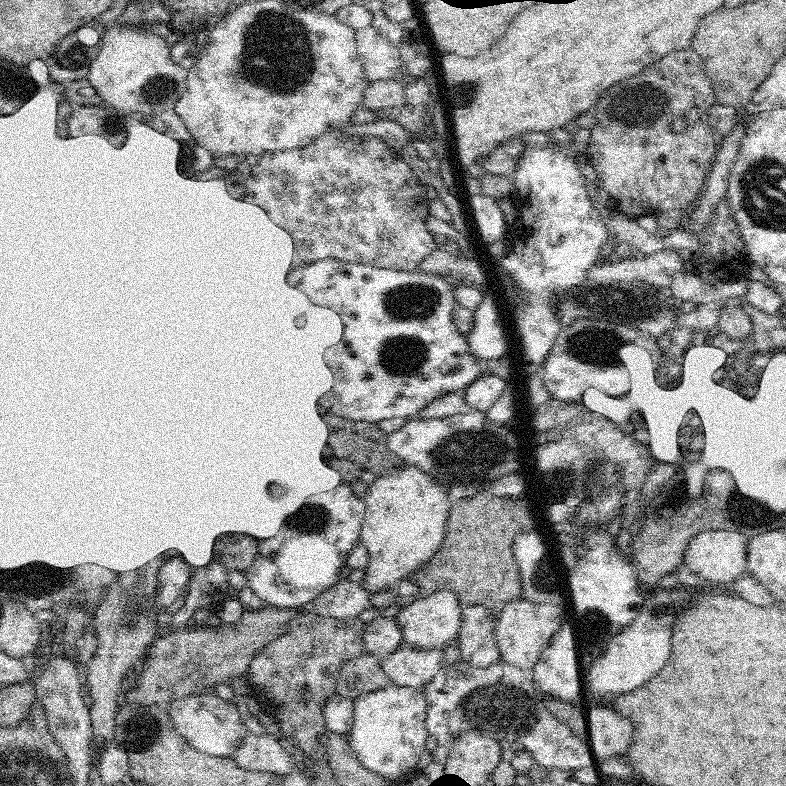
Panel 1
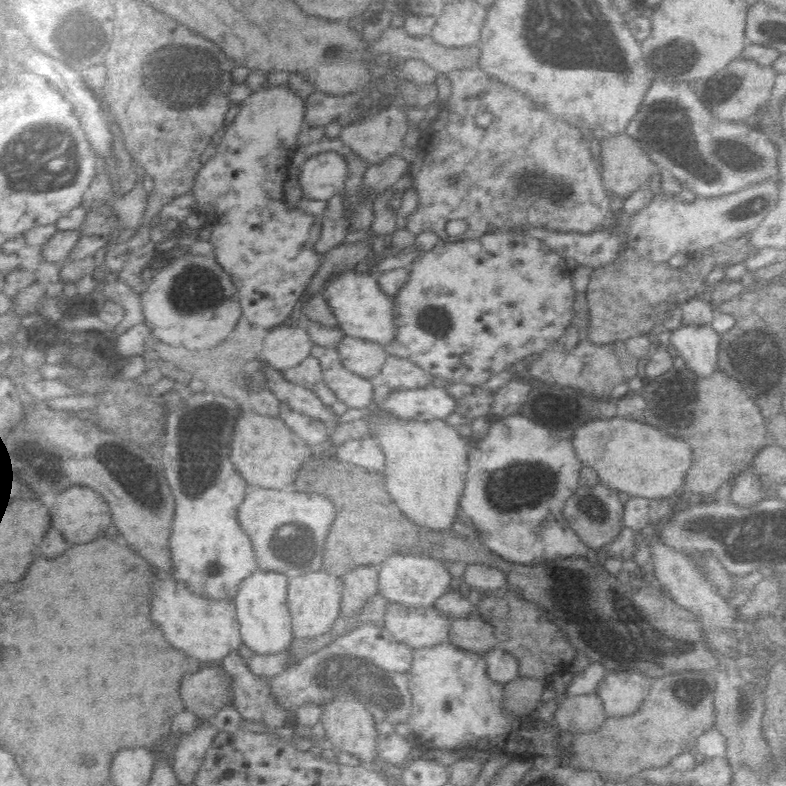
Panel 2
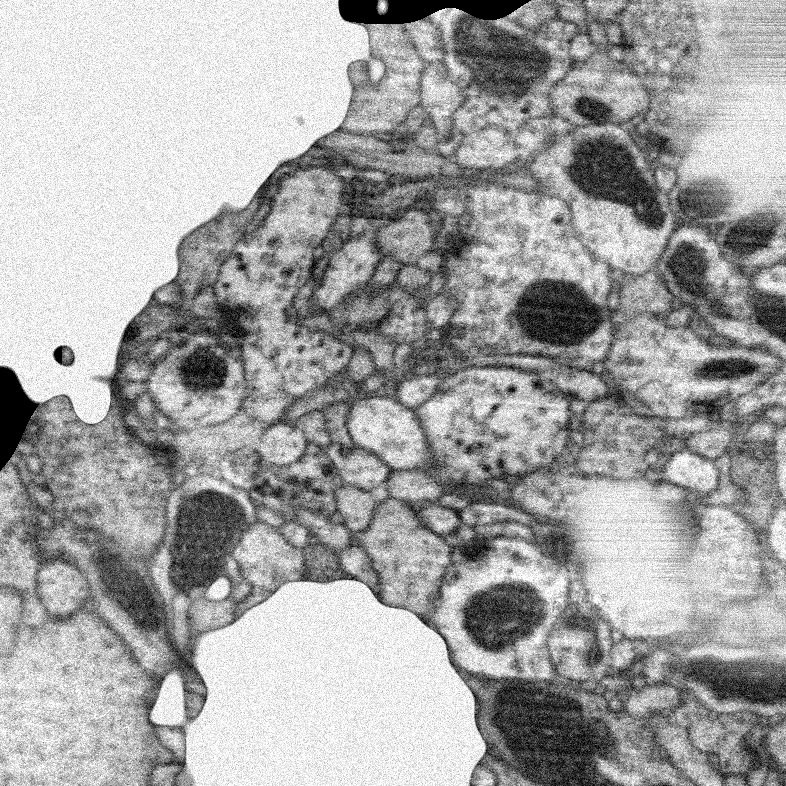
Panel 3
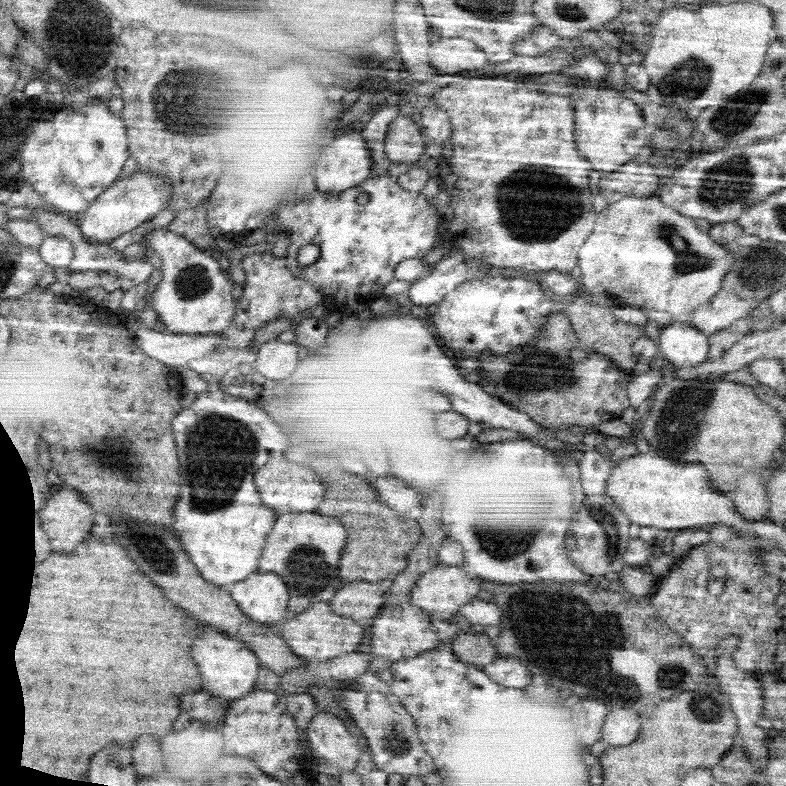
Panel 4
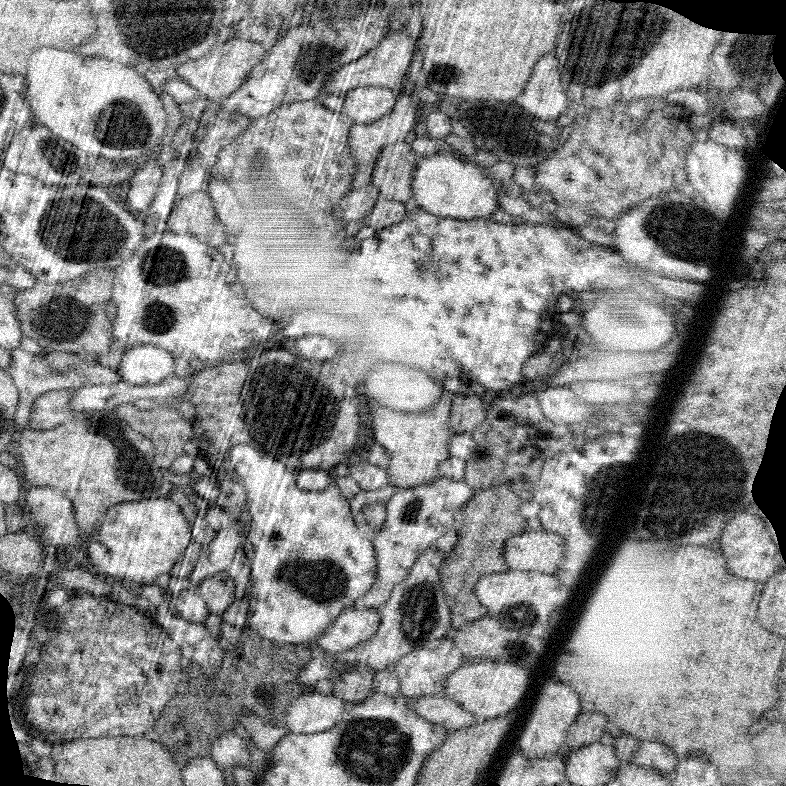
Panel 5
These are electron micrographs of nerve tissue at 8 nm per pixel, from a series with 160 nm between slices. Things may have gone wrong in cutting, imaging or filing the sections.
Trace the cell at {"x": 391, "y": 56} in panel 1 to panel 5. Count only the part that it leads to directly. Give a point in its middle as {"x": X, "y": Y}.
{"x": 365, "y": 105}

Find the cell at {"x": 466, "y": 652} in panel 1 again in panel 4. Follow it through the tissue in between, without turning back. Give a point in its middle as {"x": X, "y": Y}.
{"x": 358, "y": 602}

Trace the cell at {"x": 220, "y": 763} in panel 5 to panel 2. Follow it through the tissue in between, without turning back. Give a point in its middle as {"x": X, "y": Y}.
{"x": 581, "y": 713}

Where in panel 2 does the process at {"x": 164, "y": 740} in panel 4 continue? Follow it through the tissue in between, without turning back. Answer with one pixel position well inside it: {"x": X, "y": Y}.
{"x": 188, "y": 754}

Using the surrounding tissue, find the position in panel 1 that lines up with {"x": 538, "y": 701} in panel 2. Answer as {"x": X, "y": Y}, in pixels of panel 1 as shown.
{"x": 293, "y": 739}

